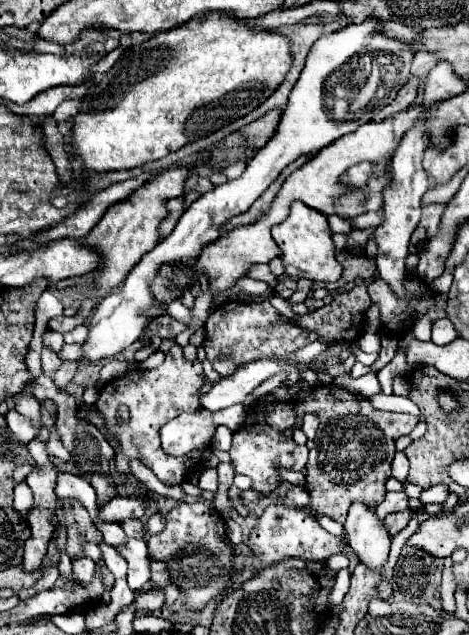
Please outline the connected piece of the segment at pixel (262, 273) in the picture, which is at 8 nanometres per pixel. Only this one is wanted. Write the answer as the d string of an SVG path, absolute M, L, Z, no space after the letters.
M261 264L261 266L253 266L253 270L249 270L249 274L247 276L251 276L251 278L255 278L255 280L263 280L263 282L267 282L271 288L275 288L277 284L279 284L279 278L269 270L269 266L265 264Z

